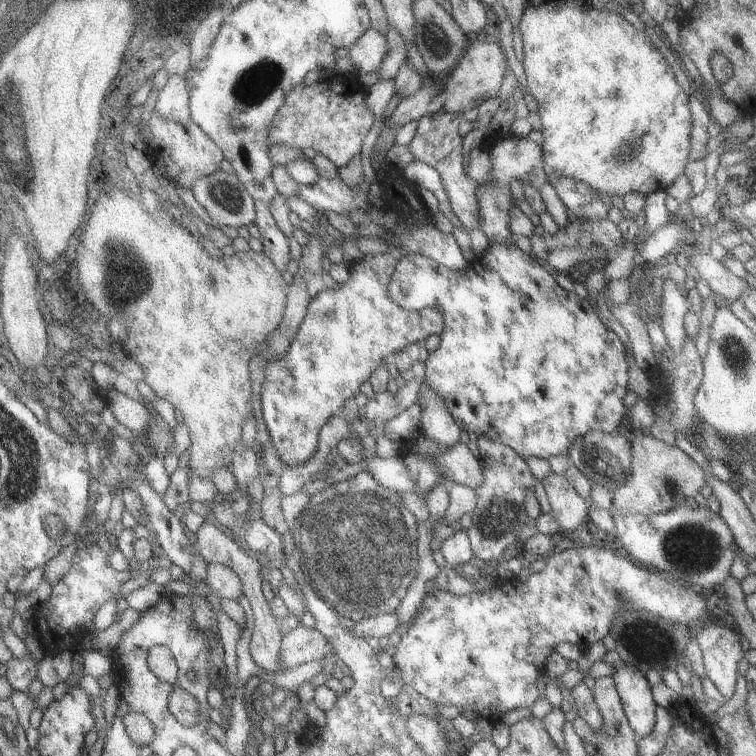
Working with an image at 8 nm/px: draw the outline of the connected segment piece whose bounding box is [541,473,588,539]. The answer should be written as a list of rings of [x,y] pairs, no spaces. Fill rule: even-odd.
[[[550,473],[541,480],[547,501],[549,501],[549,516],[559,526],[556,539],[567,535],[573,530],[582,532],[588,523],[586,500],[581,498],[562,475]]]

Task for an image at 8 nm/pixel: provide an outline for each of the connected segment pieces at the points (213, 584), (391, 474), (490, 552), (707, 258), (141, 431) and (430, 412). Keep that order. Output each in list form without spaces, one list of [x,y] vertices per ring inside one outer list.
[[[211,563],[206,566],[206,576],[203,581],[207,584],[209,594],[221,599],[236,600],[241,592],[239,578],[227,566]]]
[[[401,457],[395,458],[363,458],[357,463],[347,463],[338,471],[329,471],[331,480],[339,481],[357,472],[366,471],[381,486],[398,492],[415,494],[415,482],[409,478],[407,468]]]
[[[479,437],[477,462],[483,468],[483,482],[473,488],[476,502],[471,515],[471,525],[465,530],[472,557],[486,563],[497,563],[503,551],[518,539],[521,527],[528,517],[523,508],[525,492],[533,489],[533,476],[527,466],[511,448]]]
[[[687,254],[687,263],[699,270],[699,278],[708,284],[713,293],[727,301],[737,299],[741,293],[752,287],[749,279],[732,274],[710,254]]]
[[[111,389],[105,396],[106,407],[112,412],[119,425],[128,428],[135,436],[146,436],[147,422],[153,414],[133,398]]]
[[[425,381],[419,384],[416,400],[421,406],[420,432],[439,446],[447,446],[449,449],[455,445],[461,431],[447,412],[443,400],[427,388]]]

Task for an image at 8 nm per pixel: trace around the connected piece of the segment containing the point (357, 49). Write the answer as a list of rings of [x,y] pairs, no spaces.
[[[369,28],[348,49],[349,52],[346,56],[349,57],[358,73],[371,72],[376,70],[383,60],[385,50],[387,50],[387,40],[385,34]]]

